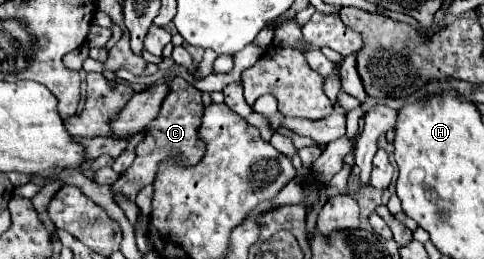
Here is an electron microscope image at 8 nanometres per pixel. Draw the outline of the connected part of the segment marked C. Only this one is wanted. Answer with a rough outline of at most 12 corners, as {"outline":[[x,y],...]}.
{"outline":[[181,77],[137,145],[137,159],[111,185],[135,203],[159,161],[203,157],[201,91]]}

